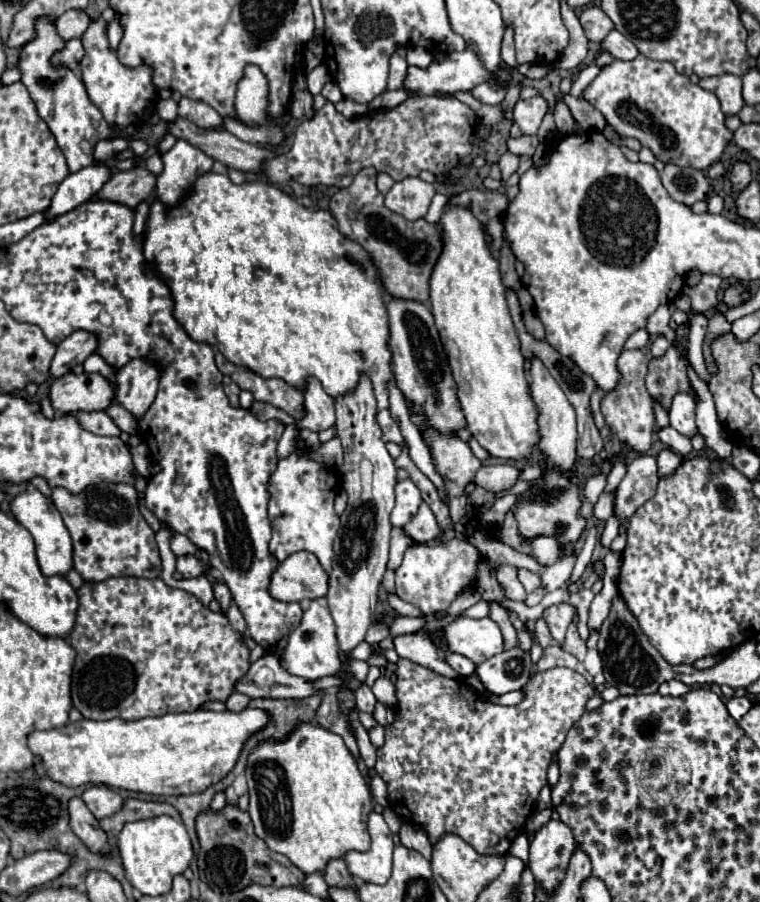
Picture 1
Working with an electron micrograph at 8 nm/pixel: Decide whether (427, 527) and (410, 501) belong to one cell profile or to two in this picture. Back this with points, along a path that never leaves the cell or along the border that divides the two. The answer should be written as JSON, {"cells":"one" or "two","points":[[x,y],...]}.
{"cells":"two","points":[[404,526],[406,525],[406,523],[409,523],[416,516],[416,513],[418,513],[420,505],[423,502]]}

